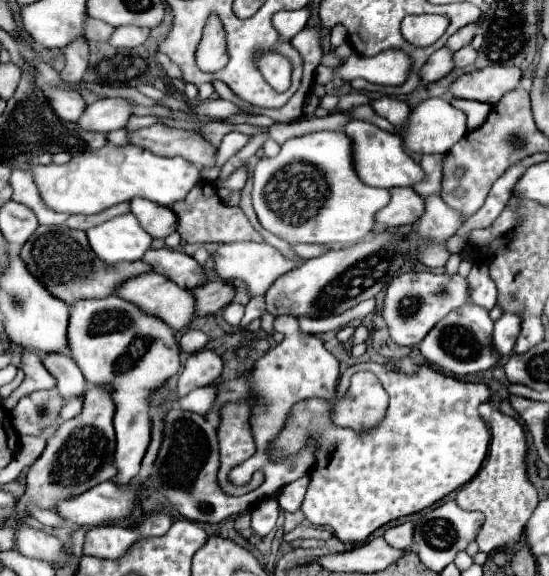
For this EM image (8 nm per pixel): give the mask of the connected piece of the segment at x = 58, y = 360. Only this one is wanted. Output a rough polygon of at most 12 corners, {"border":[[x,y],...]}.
{"border":[[70,355],[42,363],[62,397],[82,397],[84,375]]}

